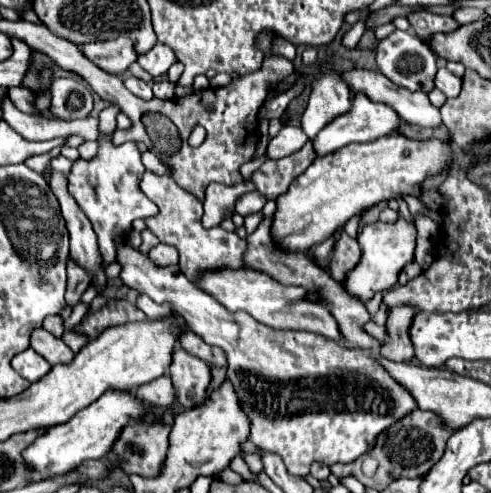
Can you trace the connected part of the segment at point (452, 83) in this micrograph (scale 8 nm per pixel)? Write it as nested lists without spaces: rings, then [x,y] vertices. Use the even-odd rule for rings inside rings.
[[[439,68],[437,76],[435,76],[435,86],[447,96],[447,98],[455,98],[461,92],[461,78],[453,76],[447,68]]]

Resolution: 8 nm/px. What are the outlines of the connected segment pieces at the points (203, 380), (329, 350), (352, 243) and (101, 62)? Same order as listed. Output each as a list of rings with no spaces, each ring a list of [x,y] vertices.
[[[181,346],[173,352],[169,374],[177,390],[177,402],[185,408],[193,408],[207,398],[207,386],[211,382],[209,364],[191,356]]]
[[[127,242],[119,244],[117,262],[123,266],[119,278],[125,286],[149,296],[157,304],[169,304],[173,314],[183,318],[189,330],[197,332],[207,344],[219,346],[225,352],[229,362],[227,378],[235,386],[241,406],[251,418],[249,440],[257,448],[263,448],[263,452],[275,452],[277,456],[281,456],[287,470],[295,476],[309,474],[313,462],[331,466],[337,462],[347,464],[351,460],[357,460],[359,456],[371,452],[379,432],[387,430],[391,424],[417,408],[415,398],[397,380],[391,380],[391,374],[379,364],[379,360],[375,360],[363,350],[349,350],[341,342],[329,340],[313,332],[275,330],[253,320],[245,312],[231,314],[213,296],[189,282],[179,272],[179,266],[159,268],[151,264],[145,254],[131,248]]]
[[[341,232],[337,236],[337,240],[335,240],[335,248],[333,248],[331,262],[329,262],[329,274],[331,274],[331,278],[341,282],[345,272],[355,268],[355,264],[359,262],[359,256],[361,256],[361,250],[359,250],[357,240],[347,236],[347,232]]]
[[[119,36],[115,40],[107,40],[107,42],[91,42],[91,44],[83,44],[79,46],[79,50],[101,70],[109,72],[109,74],[121,74],[127,70],[127,66],[131,62],[137,60],[137,54],[133,50],[131,40],[127,40],[125,36]]]

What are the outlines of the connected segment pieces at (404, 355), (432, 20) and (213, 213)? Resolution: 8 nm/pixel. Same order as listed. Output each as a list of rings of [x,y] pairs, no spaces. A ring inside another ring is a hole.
[[[411,306],[393,308],[387,320],[387,342],[381,344],[381,356],[395,362],[409,362],[413,358],[413,344],[409,340],[409,326],[417,314]]]
[[[415,12],[409,16],[411,26],[415,28],[415,34],[421,40],[427,40],[431,34],[437,32],[453,32],[459,28],[459,22],[453,16],[441,16],[441,14],[431,14],[431,12]]]
[[[251,180],[237,186],[225,186],[225,184],[209,184],[207,196],[205,196],[205,214],[203,214],[203,226],[213,228],[219,226],[221,220],[231,218],[235,212],[235,200],[239,194],[256,190]]]

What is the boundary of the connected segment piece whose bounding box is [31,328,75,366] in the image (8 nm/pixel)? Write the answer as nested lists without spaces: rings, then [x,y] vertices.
[[[43,328],[33,330],[33,334],[31,334],[31,348],[37,354],[41,354],[51,366],[67,364],[67,360],[71,360],[71,356],[75,356],[71,352],[71,348],[61,338],[55,338],[53,334],[49,334]]]

